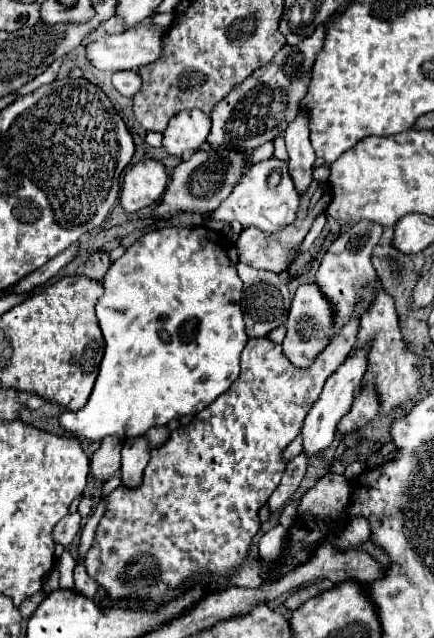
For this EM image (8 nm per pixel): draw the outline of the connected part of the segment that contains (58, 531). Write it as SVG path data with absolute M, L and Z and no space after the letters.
M78 511L64 515L54 527L54 541L68 547L74 541L74 537L80 533L80 521L82 517Z

